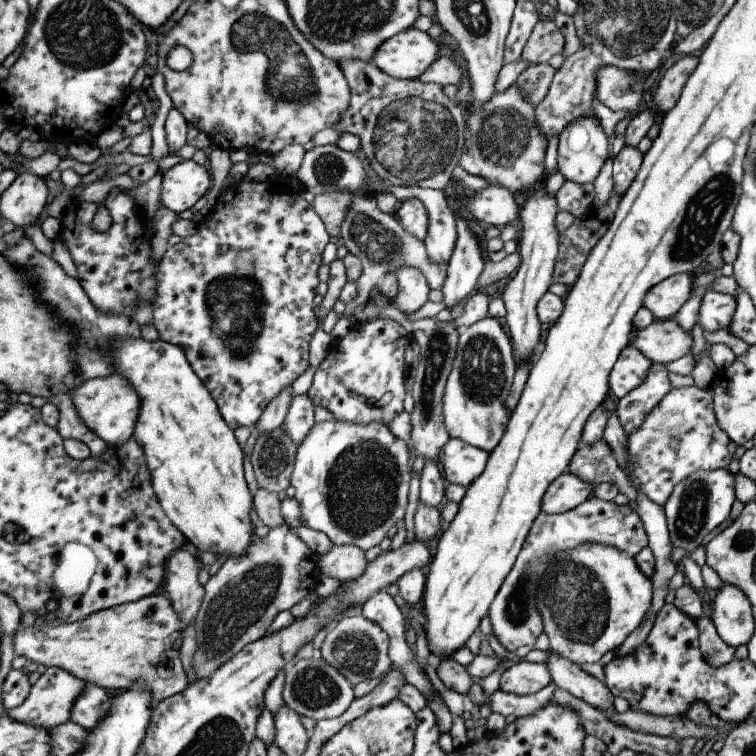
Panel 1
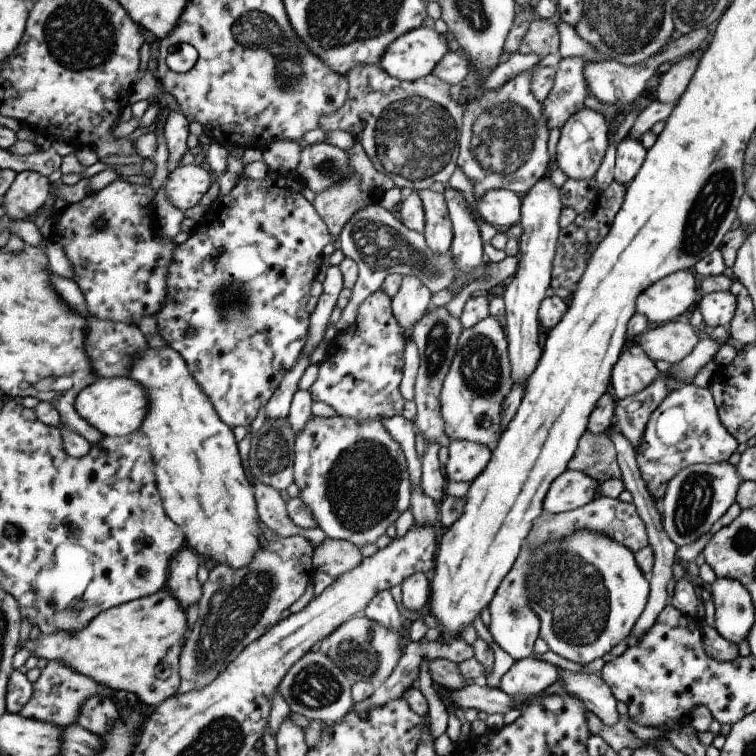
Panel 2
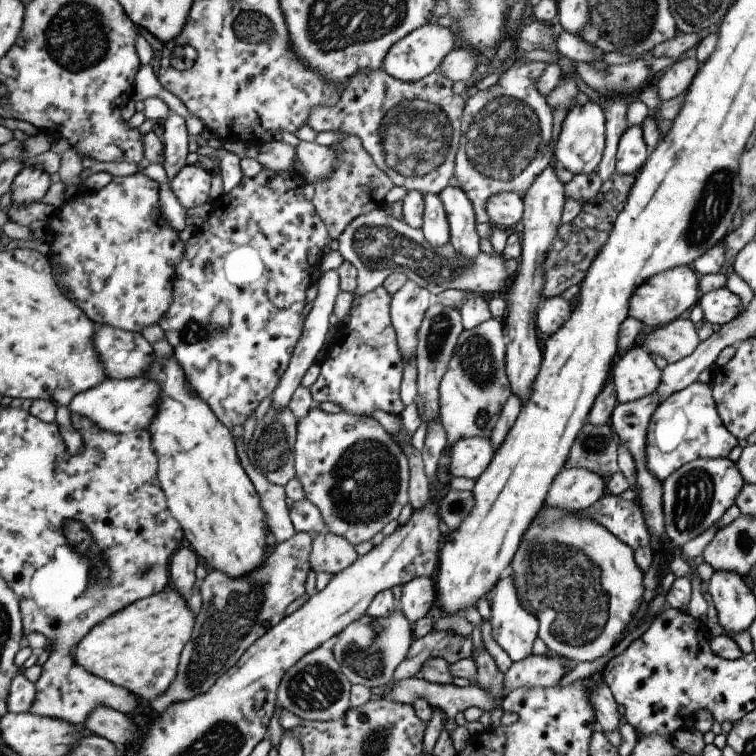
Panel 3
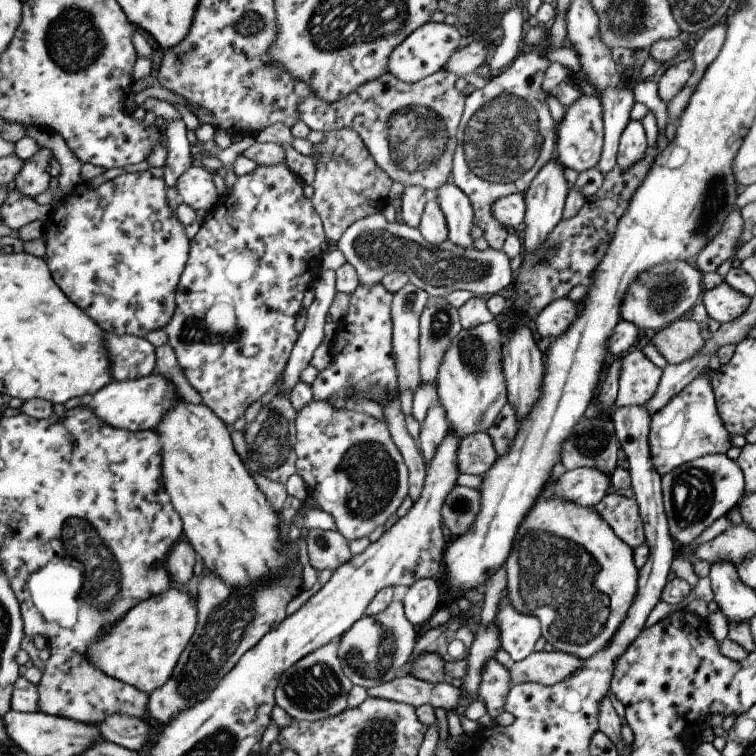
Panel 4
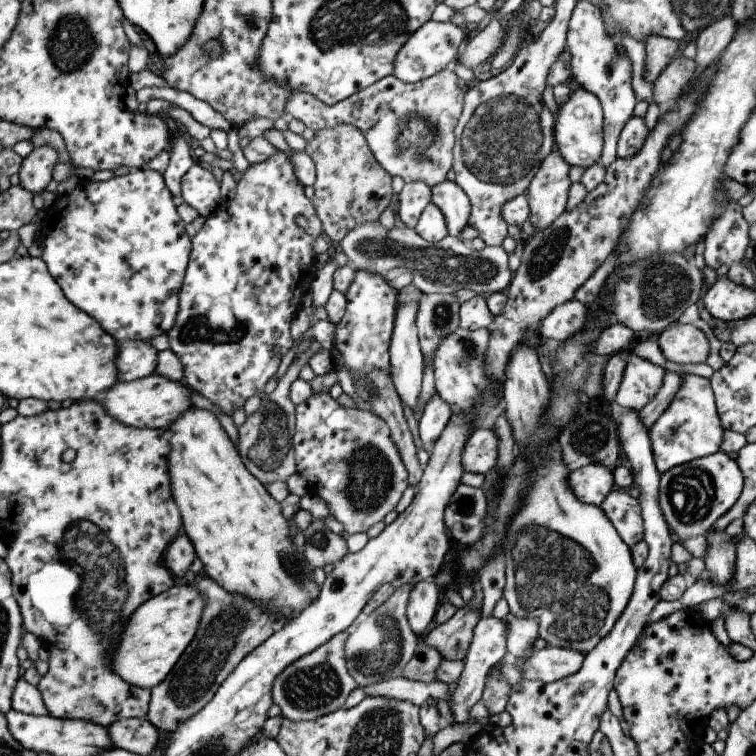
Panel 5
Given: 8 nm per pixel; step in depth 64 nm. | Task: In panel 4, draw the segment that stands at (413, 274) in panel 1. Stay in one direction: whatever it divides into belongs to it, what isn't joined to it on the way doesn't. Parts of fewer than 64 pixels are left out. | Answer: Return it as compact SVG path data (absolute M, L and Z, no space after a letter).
M406 283L400 290L392 294L390 316L392 324L391 347L393 348L393 362L397 370L398 393L403 390L415 393L419 387L419 354L418 354L418 326L419 316L427 304L428 295L413 284Z

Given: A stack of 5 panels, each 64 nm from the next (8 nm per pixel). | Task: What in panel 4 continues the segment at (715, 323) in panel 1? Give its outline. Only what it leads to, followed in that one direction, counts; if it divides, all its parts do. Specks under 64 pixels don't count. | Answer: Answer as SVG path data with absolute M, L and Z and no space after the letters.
M722 281L711 290L703 290L699 303L703 305L707 317L719 324L730 322L745 312L750 298L733 290Z

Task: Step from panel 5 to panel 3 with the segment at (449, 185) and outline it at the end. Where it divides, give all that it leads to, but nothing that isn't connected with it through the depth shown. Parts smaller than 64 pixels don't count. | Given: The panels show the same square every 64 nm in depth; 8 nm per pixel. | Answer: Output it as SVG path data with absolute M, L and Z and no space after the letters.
M447 185L437 194L441 201L446 221L450 245L464 257L471 258L479 251L479 237L475 233L477 219L474 217L471 201L456 185Z

